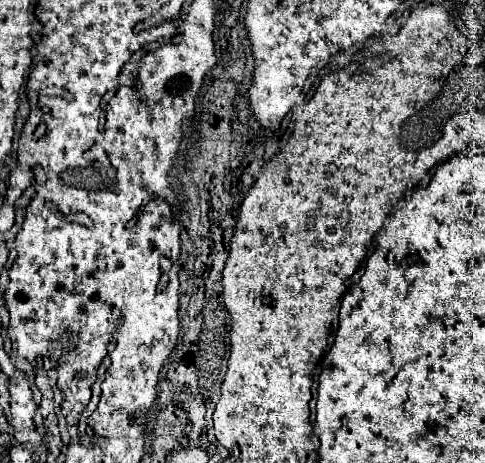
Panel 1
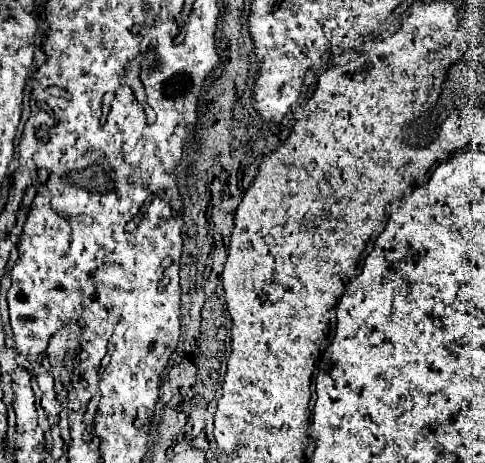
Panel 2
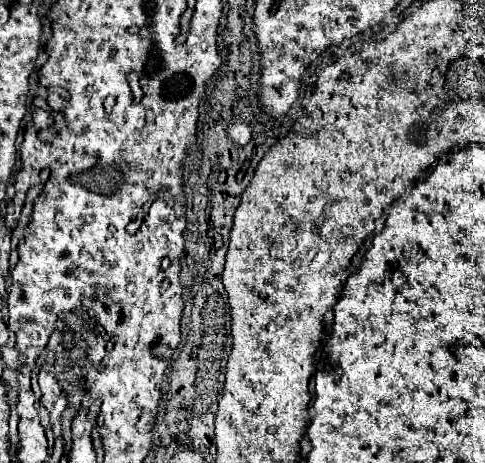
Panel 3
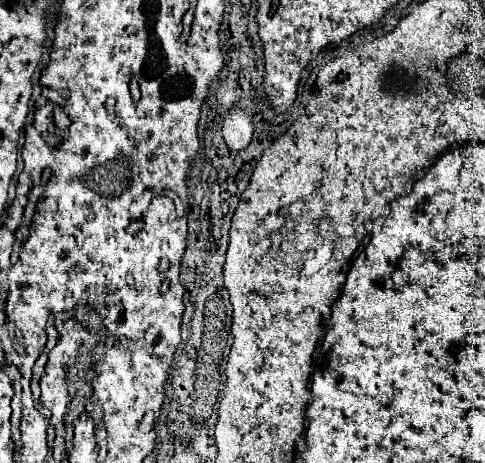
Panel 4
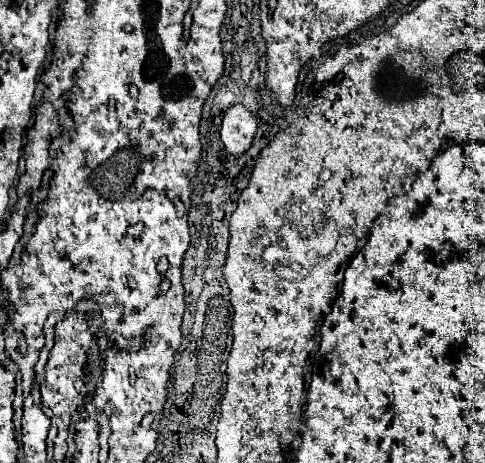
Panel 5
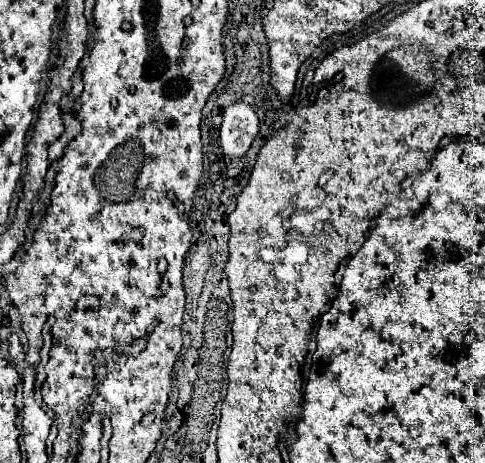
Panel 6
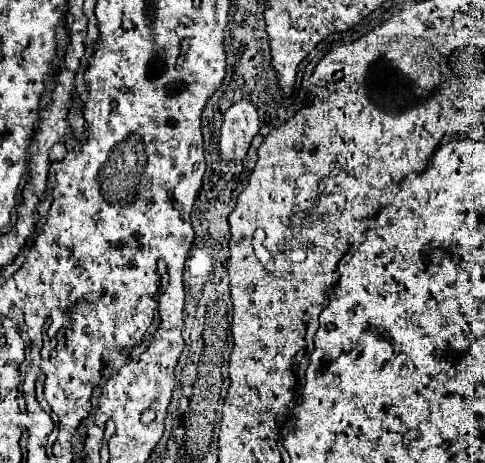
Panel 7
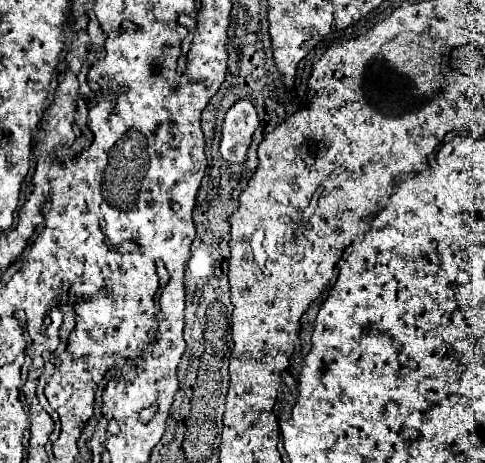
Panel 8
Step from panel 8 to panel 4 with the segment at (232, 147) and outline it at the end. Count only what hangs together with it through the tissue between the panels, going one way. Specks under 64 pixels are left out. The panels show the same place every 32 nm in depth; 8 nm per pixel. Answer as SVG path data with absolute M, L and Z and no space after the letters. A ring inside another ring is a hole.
M230 110L224 120L224 140L230 150L244 150L254 134L252 118L242 110Z

